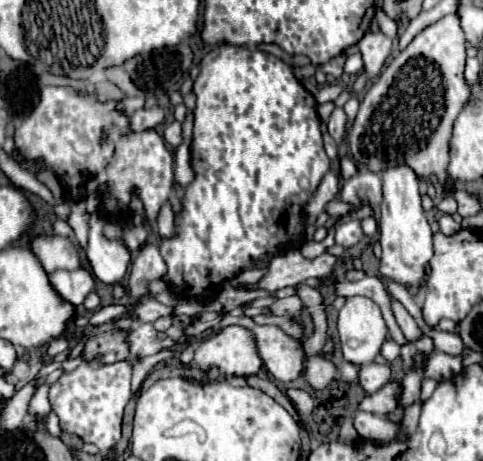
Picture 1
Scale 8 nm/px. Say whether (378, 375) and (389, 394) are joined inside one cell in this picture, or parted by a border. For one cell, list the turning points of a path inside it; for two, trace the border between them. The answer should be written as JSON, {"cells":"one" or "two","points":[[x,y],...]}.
{"cells":"two","points":[[366,395],[374,394],[394,377]]}

